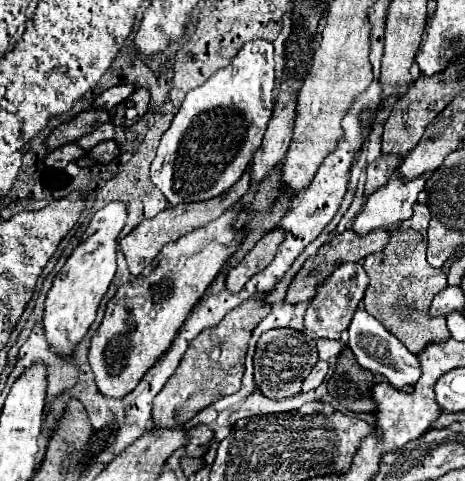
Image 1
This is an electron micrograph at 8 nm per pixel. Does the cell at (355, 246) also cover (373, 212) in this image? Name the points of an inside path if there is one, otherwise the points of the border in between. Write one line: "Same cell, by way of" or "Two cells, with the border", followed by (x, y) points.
Two cells, with the border (353, 228), (354, 233), (361, 236), (379, 228), (391, 230)

